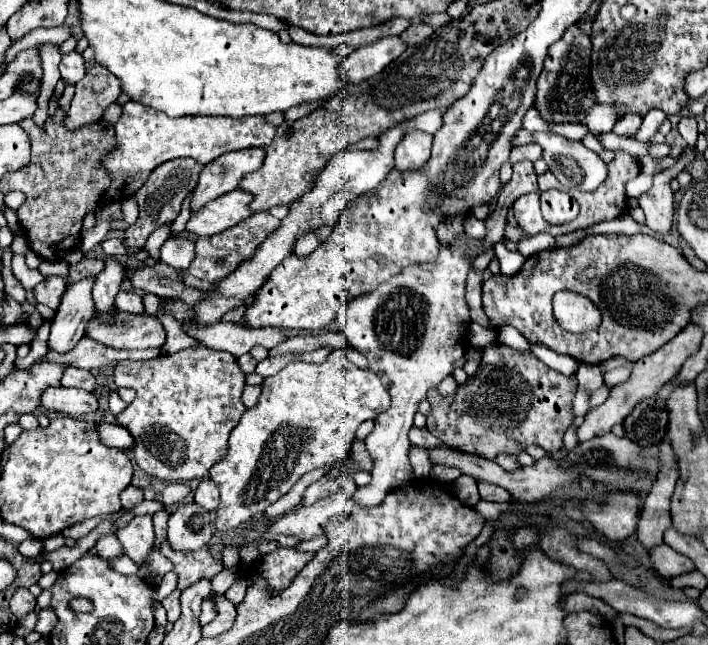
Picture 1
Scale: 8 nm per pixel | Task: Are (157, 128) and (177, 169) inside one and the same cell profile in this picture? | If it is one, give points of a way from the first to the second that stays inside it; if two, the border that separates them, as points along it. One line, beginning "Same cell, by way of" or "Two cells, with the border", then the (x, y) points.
Two cells, with the border (134, 197), (139, 188), (147, 181), (149, 174), (157, 166), (163, 165), (165, 162), (191, 157), (199, 162), (200, 165), (203, 165)

